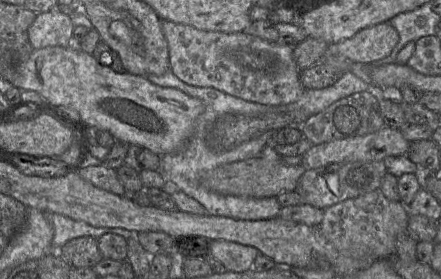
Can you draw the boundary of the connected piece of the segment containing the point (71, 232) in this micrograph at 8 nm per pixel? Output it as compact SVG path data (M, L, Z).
M45 213L45 216L53 227L53 237L48 254L58 254L68 241L78 237L91 236L97 239L104 234L112 233L128 239L139 233L124 228L93 227L83 221L73 220L57 213Z

